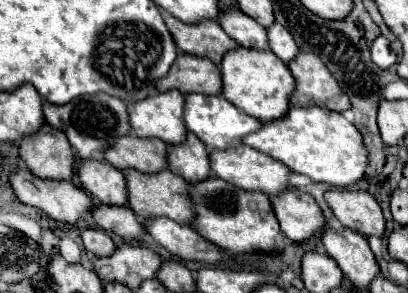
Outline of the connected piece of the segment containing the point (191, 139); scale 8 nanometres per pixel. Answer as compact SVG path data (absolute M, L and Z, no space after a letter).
M188 132L188 138L184 144L170 146L168 168L170 168L170 172L182 176L190 184L198 184L200 180L208 180L212 174L208 150L192 132Z

